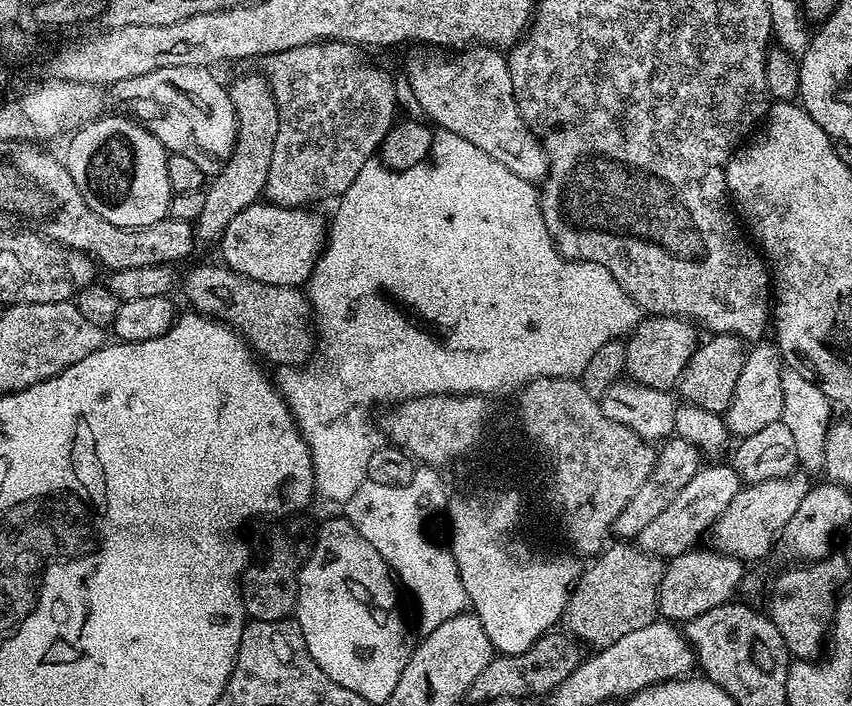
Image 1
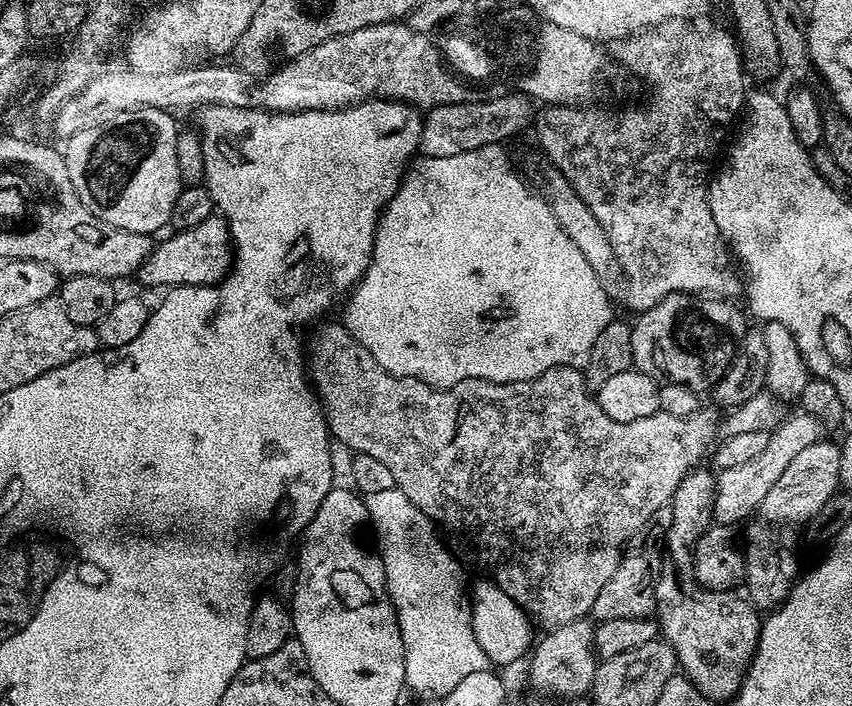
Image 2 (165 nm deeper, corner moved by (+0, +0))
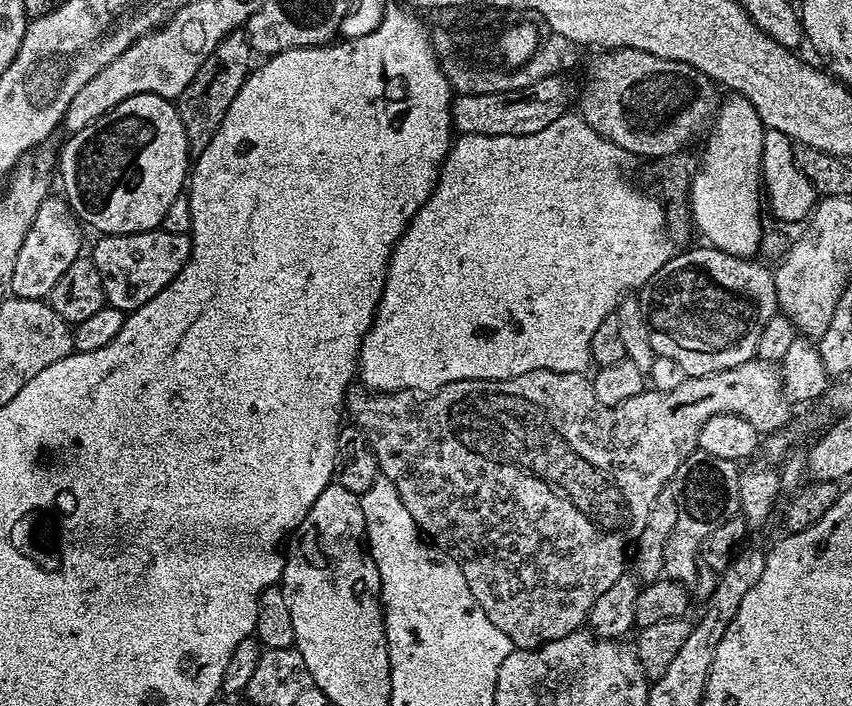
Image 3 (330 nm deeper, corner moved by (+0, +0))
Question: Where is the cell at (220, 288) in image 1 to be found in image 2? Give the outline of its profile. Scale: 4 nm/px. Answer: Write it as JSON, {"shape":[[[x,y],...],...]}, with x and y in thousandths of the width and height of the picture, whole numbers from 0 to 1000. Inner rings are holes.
{"shape":[[[377,458],[366,483],[359,487],[359,521],[364,528],[364,542],[370,554],[376,576],[380,579],[380,593],[385,596],[385,610],[394,618],[418,643],[434,643],[434,649],[444,649],[462,671],[465,690],[469,691],[484,711],[498,724],[513,744],[522,742],[526,748],[536,748],[554,763],[563,788],[582,809],[581,820],[592,824],[597,840],[612,839],[608,854],[626,880],[643,884],[644,891],[660,887],[664,881],[687,877],[694,868],[702,841],[707,841],[707,830],[716,824],[721,807],[725,802],[730,778],[741,765],[745,754],[751,752],[770,724],[788,710],[798,678],[811,667],[822,653],[822,644],[837,633],[836,620],[843,615],[843,589],[839,576],[823,575],[806,586],[795,586],[789,581],[776,581],[763,586],[763,592],[749,592],[749,598],[721,598],[711,581],[700,568],[692,554],[685,530],[678,521],[647,521],[621,538],[608,541],[580,541],[552,535],[538,541],[527,550],[506,550],[480,533],[464,533],[451,525],[439,513],[439,507],[423,489],[421,480],[413,476],[399,459]]]}

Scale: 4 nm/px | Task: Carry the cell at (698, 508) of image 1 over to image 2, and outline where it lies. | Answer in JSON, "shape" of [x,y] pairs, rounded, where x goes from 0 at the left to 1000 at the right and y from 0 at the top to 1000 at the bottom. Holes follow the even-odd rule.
{"shape":[[[935,581],[934,585],[921,588],[915,598],[915,605],[910,608],[901,619],[899,637],[890,643],[890,649],[880,649],[880,654],[856,657],[846,661],[846,669],[840,674],[840,698],[836,703],[835,729],[839,741],[864,745],[867,737],[877,738],[881,725],[886,727],[892,718],[894,705],[899,705],[899,694],[913,683],[918,666],[932,654],[932,647],[946,632],[958,627],[964,622],[965,602],[957,589],[946,582]]]}

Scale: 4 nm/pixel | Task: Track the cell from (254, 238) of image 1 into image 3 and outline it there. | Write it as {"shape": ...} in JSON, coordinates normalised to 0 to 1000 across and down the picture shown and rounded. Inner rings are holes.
{"shape":[[[184,326],[142,334],[119,333],[117,341],[106,356],[106,365],[110,377],[115,377],[115,390],[120,392],[123,426],[149,445],[171,433],[176,422],[184,419],[216,381],[225,358],[224,339],[211,329],[215,327]]]}

